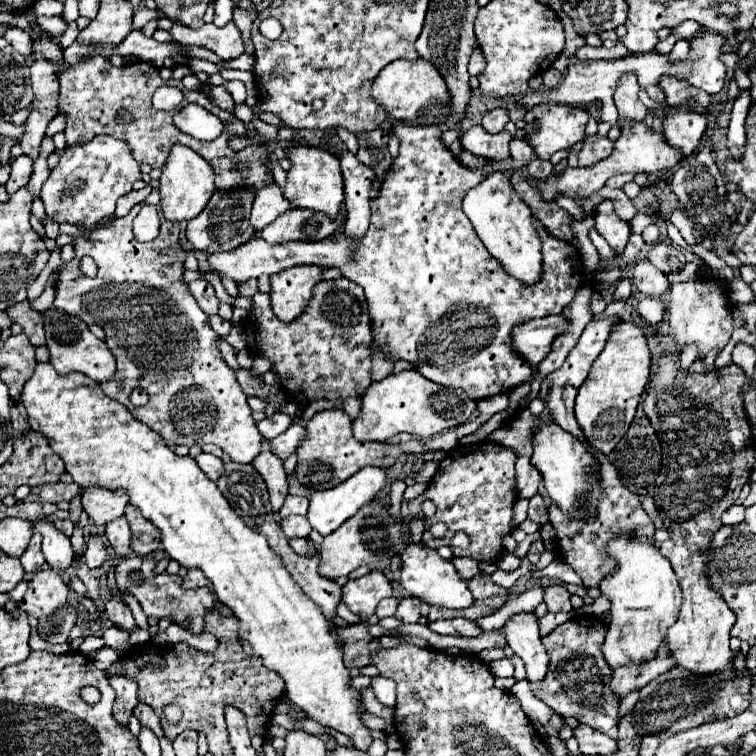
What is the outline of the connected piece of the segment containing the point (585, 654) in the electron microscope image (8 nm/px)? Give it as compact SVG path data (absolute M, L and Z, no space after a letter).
M573 617L549 635L543 637L543 645L549 653L549 673L541 685L533 685L533 693L547 703L557 715L573 717L611 739L617 739L619 721L619 697L611 691L611 667L603 657L603 641L607 633L607 623L593 617Z

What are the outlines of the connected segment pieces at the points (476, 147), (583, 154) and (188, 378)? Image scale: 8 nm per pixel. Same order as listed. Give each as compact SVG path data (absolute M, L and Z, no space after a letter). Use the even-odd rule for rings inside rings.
M481 125L471 127L461 135L463 149L491 161L503 161L509 157L509 141L511 141L509 131L499 131L497 135L491 135Z
M599 135L587 137L583 143L583 149L579 151L579 165L591 167L601 159L609 157L611 151L613 151L613 141L609 141L609 137L599 137Z
M159 191L137 204L129 215L115 219L109 227L97 227L89 239L77 239L77 255L73 261L63 263L55 269L55 301L53 307L69 315L83 319L85 323L97 323L105 329L111 341L111 353L117 359L117 377L101 385L107 397L123 403L135 419L149 425L159 433L167 445L219 445L235 463L251 463L259 455L263 437L251 417L251 407L247 405L247 395L237 385L233 369L229 369L217 349L217 333L209 327L209 317L201 311L189 287L181 283L185 251L179 245L179 223L169 223L161 217L161 233L151 243L135 241L131 233L131 223L143 205L159 207ZM83 255L93 255L99 273L95 279L85 277L79 271L79 259ZM133 387L143 387L149 393L149 403L143 407L133 407L129 403L129 393Z

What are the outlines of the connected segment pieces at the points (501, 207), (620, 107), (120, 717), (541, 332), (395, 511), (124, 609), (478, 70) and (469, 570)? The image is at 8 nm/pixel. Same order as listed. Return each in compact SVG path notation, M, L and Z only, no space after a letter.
M499 171L489 173L477 187L469 189L463 199L463 211L473 223L479 239L485 243L489 253L501 261L505 271L509 271L519 281L533 285L541 277L541 243L537 231L533 229L531 209L515 195L515 189Z
M635 73L623 75L619 79L617 89L615 89L615 105L617 105L617 111L619 111L621 119L633 121L633 123L643 121L643 117L647 113L647 107L639 101L637 93L639 93L639 83L637 83Z
M111 675L109 683L117 691L113 715L119 723L127 725L127 717L133 713L133 705L137 705L137 681L127 675Z
M549 315L543 319L527 321L513 333L513 345L521 357L531 365L539 365L551 351L551 343L557 335L565 333L571 327L571 321L563 315Z
M396 480L391 485L390 499L392 502L389 506L389 514L393 519L400 515L401 503L403 501L403 493L406 487L406 484L400 480Z
M109 599L109 601L105 603L105 617L107 617L113 625L121 627L121 629L127 631L127 633L133 633L133 631L139 629L137 623L135 623L135 619L133 619L133 615L131 615L131 611L129 611L129 607L127 607L123 601Z
M477 47L470 56L468 63L468 72L471 76L480 75L485 69L486 63L483 53L479 47Z
M453 557L451 561L453 561L453 565L455 565L455 567L461 571L461 577L465 577L467 581L479 573L479 563L477 563L477 561L473 561L473 559Z

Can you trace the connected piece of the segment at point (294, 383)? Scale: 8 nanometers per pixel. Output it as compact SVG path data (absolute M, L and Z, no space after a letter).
M333 279L333 281L319 281L313 287L313 297L305 311L295 321L279 321L271 311L271 301L267 293L257 291L253 297L253 307L249 309L247 319L241 323L245 331L245 341L249 349L253 349L257 355L263 355L271 361L271 371L277 373L281 385L289 393L297 393L301 403L311 403L319 399L337 401L341 403L343 411L353 419L361 409L361 393L365 391L365 385L371 383L371 345L373 345L373 333L371 333L371 317L367 311L367 301L363 295L363 289L345 279Z

